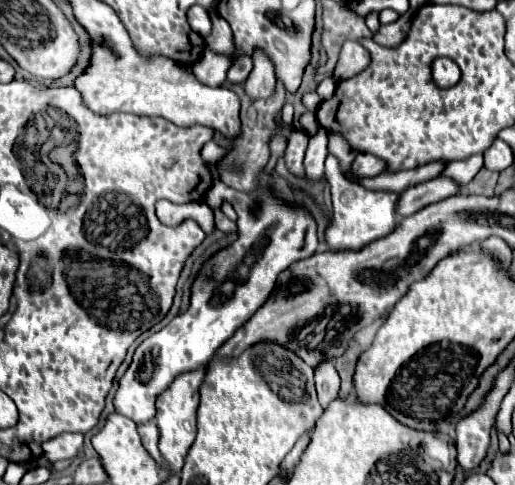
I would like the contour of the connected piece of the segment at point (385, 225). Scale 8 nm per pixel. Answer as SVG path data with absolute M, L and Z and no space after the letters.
M327 153L327 159L325 159L325 173L331 185L331 193L333 193L333 219L327 229L329 249L359 249L365 243L371 243L373 239L381 239L395 229L399 193L373 191L373 189L363 187L357 181L347 179L341 171L339 159L331 153Z

